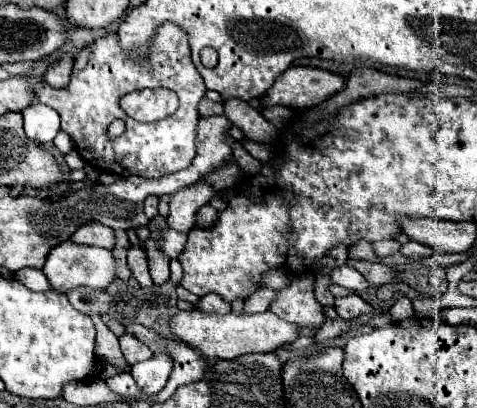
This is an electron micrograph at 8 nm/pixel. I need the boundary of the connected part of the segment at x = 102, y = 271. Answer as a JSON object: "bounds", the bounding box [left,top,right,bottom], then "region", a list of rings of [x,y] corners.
{"bounds":[42,240,116,292],"region":[[[66,240],[58,246],[54,246],[44,262],[42,272],[50,280],[56,292],[66,292],[76,286],[88,286],[96,290],[106,290],[114,280],[116,280],[116,270],[114,270],[114,256],[106,248],[98,246],[86,246],[86,244],[76,244],[72,240]]]}

